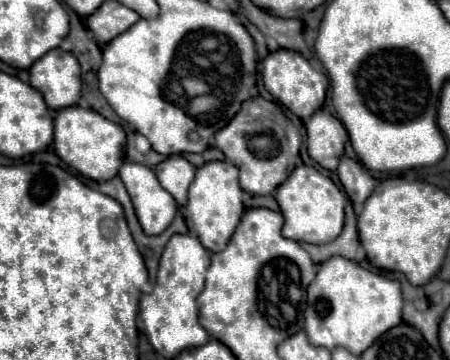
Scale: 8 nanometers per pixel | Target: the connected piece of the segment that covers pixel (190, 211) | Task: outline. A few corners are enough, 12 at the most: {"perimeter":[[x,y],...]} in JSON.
{"perimeter":[[209,161],[189,187],[185,219],[223,251],[243,211],[239,171]]}

